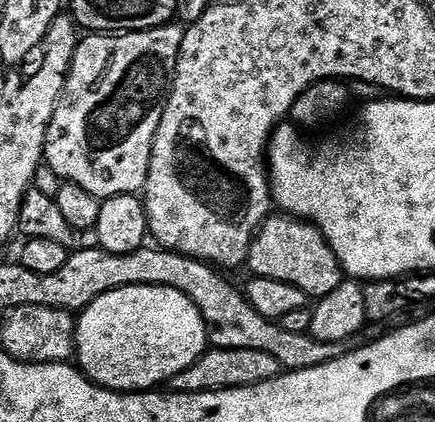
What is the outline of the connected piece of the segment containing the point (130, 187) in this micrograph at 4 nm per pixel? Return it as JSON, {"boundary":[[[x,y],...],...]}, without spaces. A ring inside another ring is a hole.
{"boundary":[[[171,21],[147,31],[87,34],[76,49],[62,100],[46,134],[45,166],[51,167],[59,179],[88,189],[99,201],[117,195],[138,195],[148,181],[152,145],[174,83],[182,33],[183,28]]]}

